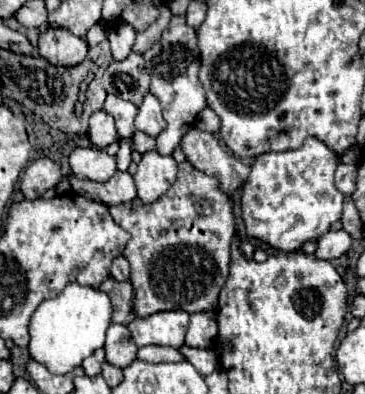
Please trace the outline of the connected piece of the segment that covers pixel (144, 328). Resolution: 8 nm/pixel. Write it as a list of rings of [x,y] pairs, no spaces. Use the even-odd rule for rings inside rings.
[[[156,312],[148,318],[134,318],[128,324],[128,328],[132,332],[132,340],[136,346],[158,344],[180,348],[184,344],[184,336],[188,330],[188,312]]]

